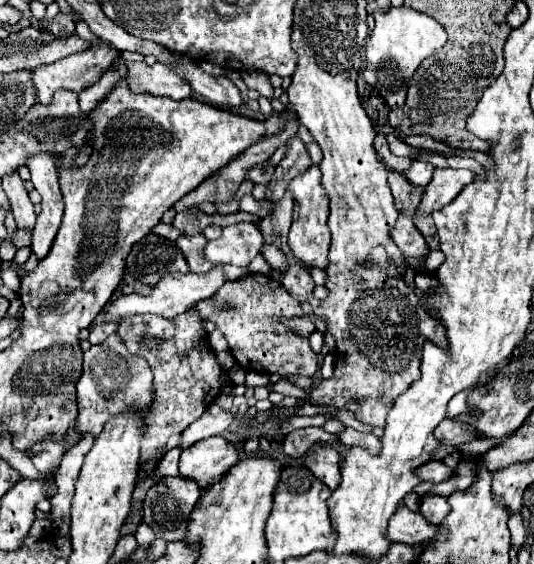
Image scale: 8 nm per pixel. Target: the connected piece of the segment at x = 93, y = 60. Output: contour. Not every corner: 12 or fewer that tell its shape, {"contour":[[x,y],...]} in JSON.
{"contour":[[103,42],[33,70],[39,100],[81,92],[119,58]]}

